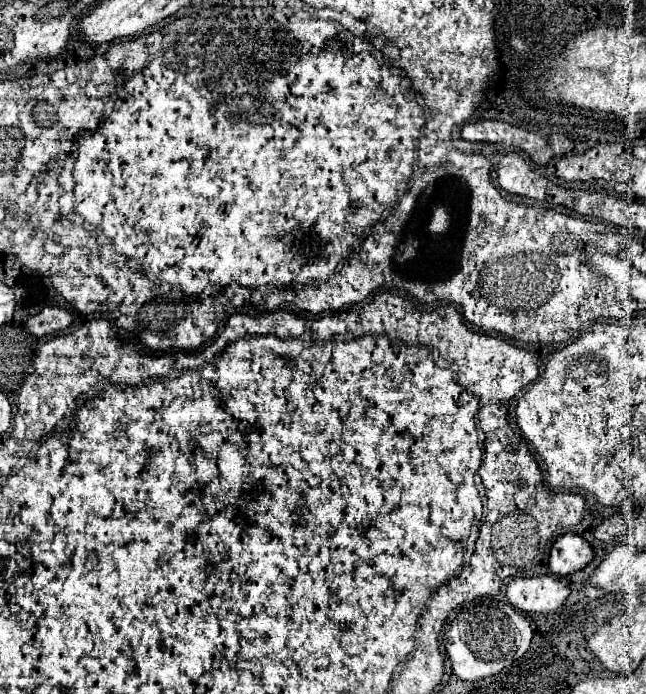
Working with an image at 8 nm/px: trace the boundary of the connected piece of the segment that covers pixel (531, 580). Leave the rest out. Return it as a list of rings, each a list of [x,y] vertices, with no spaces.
[[[552,575],[516,577],[506,585],[508,601],[524,613],[550,613],[562,607],[568,587]]]

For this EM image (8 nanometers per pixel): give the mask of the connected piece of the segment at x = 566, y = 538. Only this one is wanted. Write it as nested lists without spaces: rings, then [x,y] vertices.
[[[564,533],[560,535],[552,549],[550,549],[550,571],[556,575],[570,575],[574,571],[584,569],[594,557],[594,551],[590,547],[590,543],[576,535],[576,533]]]

